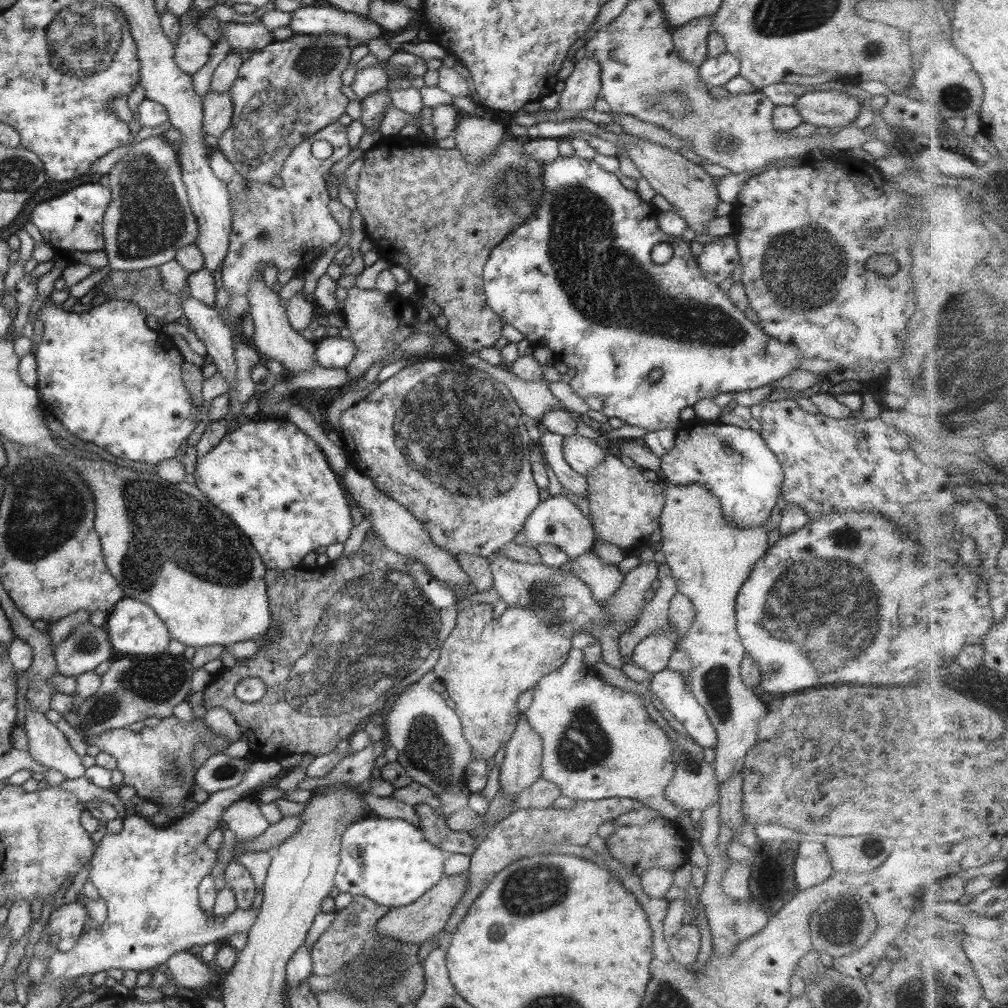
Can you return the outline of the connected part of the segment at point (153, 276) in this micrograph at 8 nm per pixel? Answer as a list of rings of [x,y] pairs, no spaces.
[[[157,267],[144,268],[140,271],[111,270],[103,279],[95,283],[94,288],[97,290],[95,296],[91,298],[90,306],[98,306],[109,300],[125,300],[139,307],[144,316],[153,314],[159,324],[173,320],[181,311],[180,298],[168,294],[163,289]]]

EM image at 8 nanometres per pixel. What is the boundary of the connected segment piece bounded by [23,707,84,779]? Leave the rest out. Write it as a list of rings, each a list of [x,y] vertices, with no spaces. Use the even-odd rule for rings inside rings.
[[[25,707],[23,730],[28,740],[28,754],[35,762],[56,770],[65,779],[84,776],[81,757],[69,747],[65,736],[45,718],[44,713]]]

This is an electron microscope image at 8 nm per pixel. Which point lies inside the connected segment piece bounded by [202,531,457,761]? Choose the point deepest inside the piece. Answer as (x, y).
(391, 615)

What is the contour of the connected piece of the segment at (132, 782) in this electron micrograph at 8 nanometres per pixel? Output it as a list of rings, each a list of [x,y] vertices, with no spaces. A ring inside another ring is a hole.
[[[171,715],[160,717],[161,721],[151,727],[144,726],[137,732],[129,728],[111,728],[99,732],[97,735],[85,736],[83,742],[97,746],[100,752],[113,756],[116,760],[116,769],[123,773],[122,785],[135,790],[135,795],[143,801],[163,807],[171,808],[174,818],[181,818],[186,811],[182,808],[184,800],[188,799],[194,790],[195,767],[191,761],[191,754],[195,744],[205,742],[209,750],[222,751],[229,746],[229,741],[211,729],[203,722],[203,718],[192,719],[189,722],[181,721]]]

